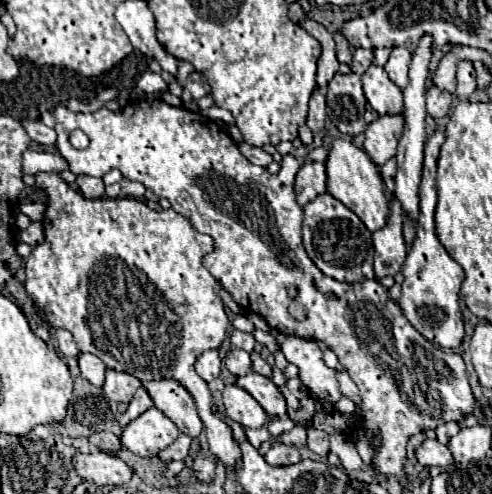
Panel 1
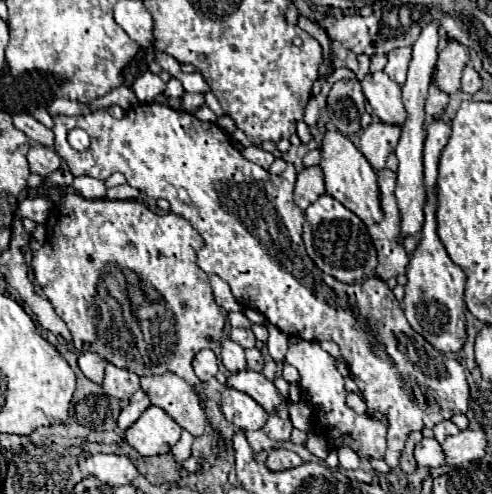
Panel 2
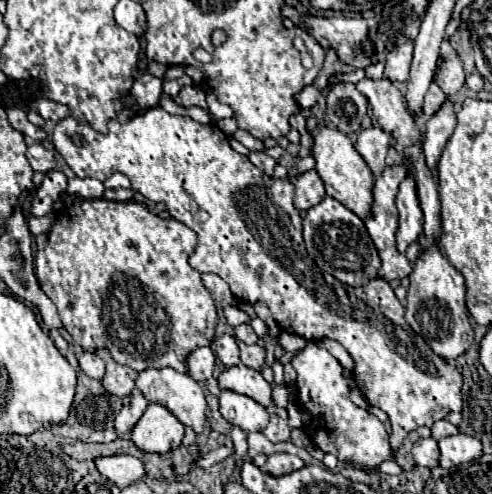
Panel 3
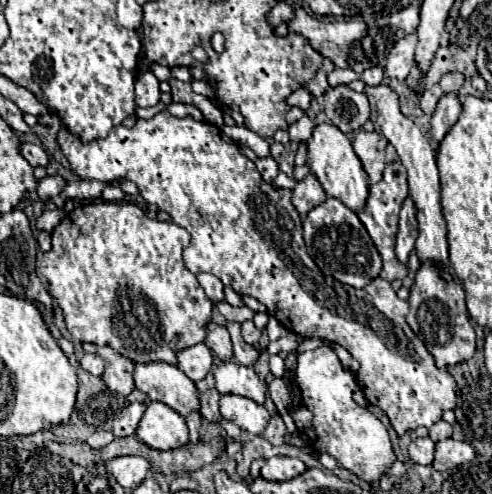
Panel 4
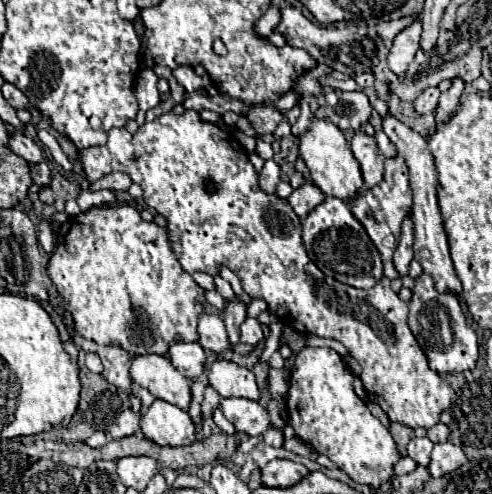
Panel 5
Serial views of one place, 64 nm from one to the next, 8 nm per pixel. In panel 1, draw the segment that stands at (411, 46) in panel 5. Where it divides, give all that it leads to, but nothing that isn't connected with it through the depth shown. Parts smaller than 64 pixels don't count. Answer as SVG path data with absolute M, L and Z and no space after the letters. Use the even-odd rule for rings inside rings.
M394 48L390 52L390 58L384 66L384 70L388 72L390 80L400 86L400 88L406 88L408 86L408 68L410 68L410 60L412 60L412 54L406 50L406 48Z

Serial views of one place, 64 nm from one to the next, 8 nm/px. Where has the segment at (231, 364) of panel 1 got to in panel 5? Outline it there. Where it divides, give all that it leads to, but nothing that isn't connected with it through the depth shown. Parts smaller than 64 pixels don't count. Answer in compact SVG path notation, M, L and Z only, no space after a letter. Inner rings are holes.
M202 314L200 324L198 324L198 334L200 334L200 346L206 350L212 350L216 354L222 354L230 348L228 334L224 328L222 318L212 316L212 314Z

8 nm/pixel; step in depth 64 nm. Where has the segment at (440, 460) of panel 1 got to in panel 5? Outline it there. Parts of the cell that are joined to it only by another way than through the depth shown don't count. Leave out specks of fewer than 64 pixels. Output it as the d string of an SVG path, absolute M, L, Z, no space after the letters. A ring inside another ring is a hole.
M414 438L408 444L408 456L416 462L426 466L430 460L430 452L432 452L432 442L428 438Z

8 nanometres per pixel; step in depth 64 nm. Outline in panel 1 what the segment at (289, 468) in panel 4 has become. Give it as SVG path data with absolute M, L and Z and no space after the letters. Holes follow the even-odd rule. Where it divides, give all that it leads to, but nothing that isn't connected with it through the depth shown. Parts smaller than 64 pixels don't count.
M274 444L268 452L266 452L266 462L272 466L288 466L288 464L296 464L300 460L300 452L296 450L296 446L290 444Z

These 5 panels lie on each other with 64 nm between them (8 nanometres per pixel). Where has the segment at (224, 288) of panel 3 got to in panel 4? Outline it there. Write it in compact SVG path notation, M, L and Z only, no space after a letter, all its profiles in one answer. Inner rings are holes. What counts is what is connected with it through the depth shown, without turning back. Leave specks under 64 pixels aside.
M200 274L198 282L202 284L204 292L208 294L208 298L212 302L222 302L224 300L224 284L220 278L216 278L214 274Z

